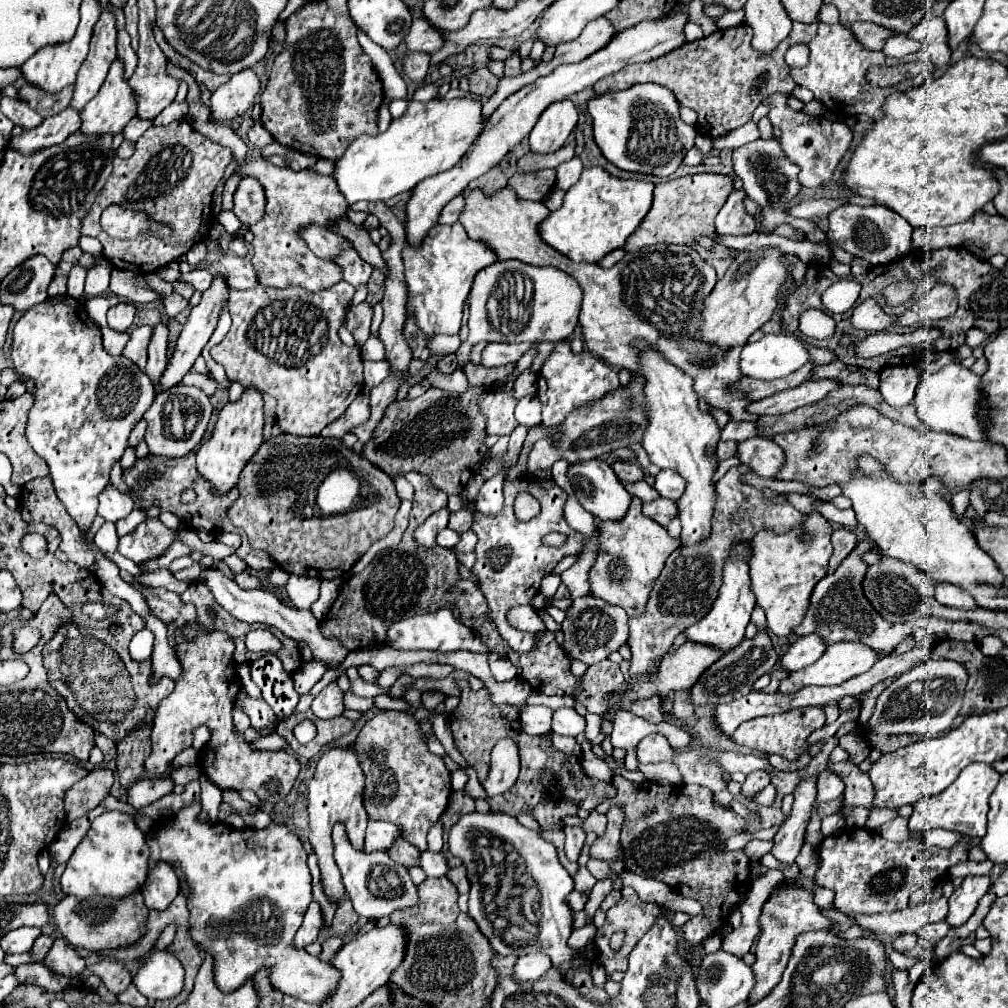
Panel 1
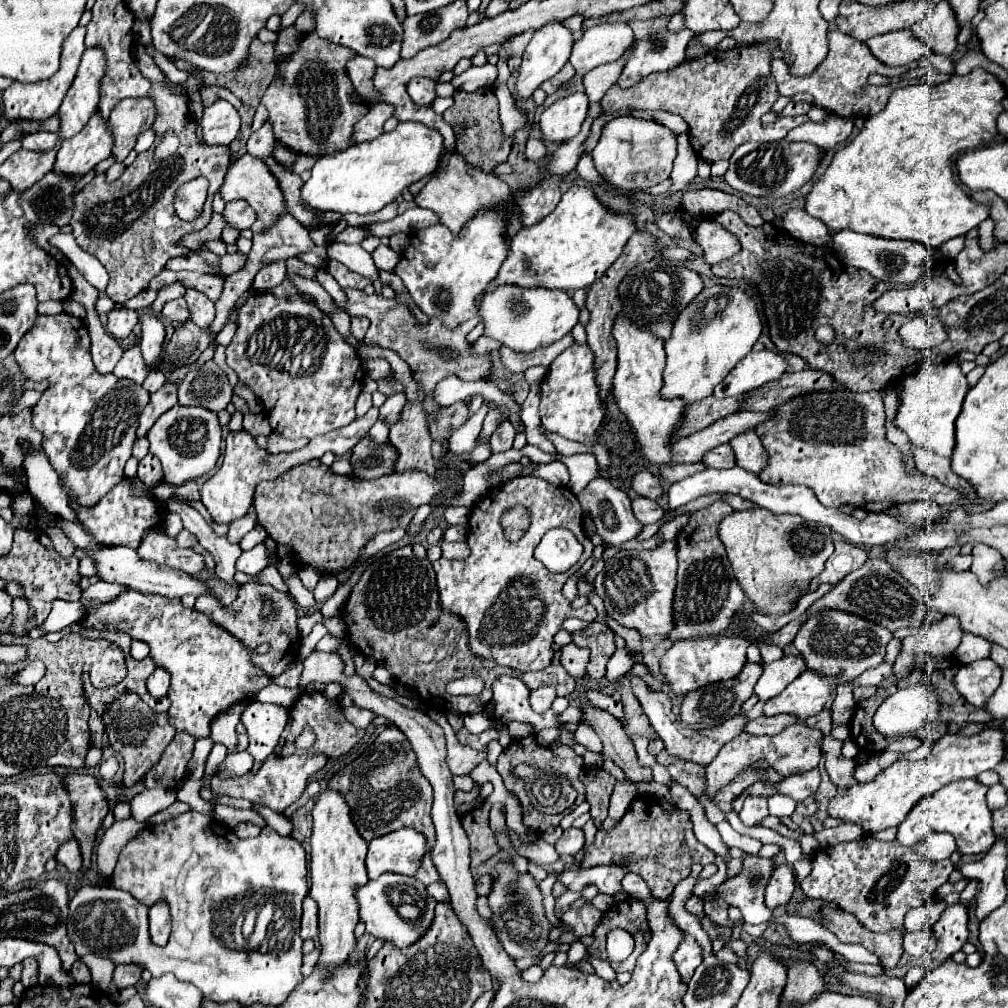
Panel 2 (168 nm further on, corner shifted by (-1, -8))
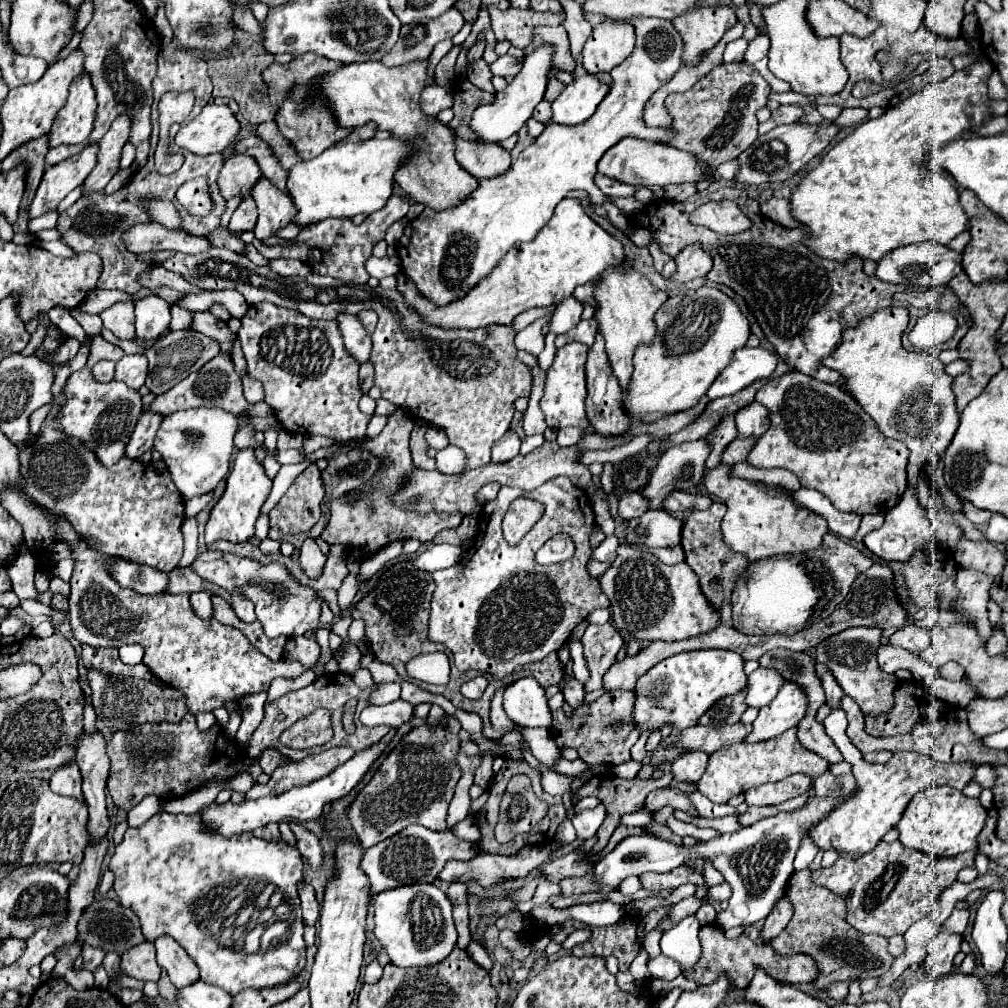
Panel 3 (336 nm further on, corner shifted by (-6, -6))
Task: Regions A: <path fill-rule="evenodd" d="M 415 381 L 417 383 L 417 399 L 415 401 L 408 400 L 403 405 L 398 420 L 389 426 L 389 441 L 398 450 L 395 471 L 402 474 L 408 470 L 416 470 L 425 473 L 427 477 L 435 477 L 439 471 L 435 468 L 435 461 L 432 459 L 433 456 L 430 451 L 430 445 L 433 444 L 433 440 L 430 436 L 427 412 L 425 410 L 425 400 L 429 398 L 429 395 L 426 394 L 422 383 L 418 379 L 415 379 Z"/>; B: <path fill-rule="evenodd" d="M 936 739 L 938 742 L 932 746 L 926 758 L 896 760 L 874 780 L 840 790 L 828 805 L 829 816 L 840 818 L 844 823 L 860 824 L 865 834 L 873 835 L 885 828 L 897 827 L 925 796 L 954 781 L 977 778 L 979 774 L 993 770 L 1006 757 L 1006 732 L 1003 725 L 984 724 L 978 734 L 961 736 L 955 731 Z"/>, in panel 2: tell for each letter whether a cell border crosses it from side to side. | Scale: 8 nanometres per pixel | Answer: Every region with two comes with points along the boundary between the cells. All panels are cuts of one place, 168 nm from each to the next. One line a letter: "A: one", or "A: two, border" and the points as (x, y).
A: one
B: one

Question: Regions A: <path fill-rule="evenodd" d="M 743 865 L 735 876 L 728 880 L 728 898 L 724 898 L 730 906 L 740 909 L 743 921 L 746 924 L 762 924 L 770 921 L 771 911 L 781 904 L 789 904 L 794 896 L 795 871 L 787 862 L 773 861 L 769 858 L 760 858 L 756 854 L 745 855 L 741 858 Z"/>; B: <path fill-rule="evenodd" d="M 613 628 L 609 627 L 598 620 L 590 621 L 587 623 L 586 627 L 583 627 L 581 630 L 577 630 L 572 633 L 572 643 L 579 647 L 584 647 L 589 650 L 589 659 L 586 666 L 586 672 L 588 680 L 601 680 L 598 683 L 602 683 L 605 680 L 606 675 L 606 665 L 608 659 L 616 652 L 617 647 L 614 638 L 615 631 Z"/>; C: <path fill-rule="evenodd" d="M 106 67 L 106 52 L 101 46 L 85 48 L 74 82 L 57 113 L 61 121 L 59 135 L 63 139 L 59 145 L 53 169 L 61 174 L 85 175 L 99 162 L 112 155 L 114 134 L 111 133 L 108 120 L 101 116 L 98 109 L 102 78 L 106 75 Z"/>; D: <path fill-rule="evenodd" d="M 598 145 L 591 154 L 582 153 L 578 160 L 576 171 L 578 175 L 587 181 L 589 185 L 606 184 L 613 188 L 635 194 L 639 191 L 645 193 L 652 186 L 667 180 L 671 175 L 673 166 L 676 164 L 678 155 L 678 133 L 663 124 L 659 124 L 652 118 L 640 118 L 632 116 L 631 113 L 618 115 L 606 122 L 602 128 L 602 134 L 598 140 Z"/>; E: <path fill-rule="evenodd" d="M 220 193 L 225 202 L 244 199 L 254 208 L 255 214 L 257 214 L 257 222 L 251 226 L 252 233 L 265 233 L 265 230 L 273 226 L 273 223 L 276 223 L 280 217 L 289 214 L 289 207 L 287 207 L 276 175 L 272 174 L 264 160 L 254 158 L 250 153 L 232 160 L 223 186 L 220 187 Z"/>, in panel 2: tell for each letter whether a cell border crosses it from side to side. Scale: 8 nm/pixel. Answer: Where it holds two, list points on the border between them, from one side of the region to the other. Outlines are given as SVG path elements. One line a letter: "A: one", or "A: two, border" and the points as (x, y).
A: two, border (776, 861), (764, 889), (765, 906), (770, 911)
B: one
C: two, border (97, 108), (76, 133), (63, 139)
D: two, border (591, 154), (593, 165), (604, 183)
E: one

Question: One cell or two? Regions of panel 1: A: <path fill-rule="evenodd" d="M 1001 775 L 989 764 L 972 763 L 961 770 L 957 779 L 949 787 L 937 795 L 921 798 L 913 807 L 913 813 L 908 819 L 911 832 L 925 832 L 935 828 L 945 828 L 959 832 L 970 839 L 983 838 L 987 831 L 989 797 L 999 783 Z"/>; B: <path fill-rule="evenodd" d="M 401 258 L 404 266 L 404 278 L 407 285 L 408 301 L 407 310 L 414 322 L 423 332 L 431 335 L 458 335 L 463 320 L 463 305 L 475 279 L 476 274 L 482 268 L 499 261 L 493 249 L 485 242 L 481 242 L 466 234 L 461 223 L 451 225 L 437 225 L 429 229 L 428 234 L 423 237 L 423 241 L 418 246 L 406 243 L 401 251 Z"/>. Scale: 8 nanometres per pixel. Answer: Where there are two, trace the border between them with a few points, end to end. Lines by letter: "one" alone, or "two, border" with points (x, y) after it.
A: one
B: one

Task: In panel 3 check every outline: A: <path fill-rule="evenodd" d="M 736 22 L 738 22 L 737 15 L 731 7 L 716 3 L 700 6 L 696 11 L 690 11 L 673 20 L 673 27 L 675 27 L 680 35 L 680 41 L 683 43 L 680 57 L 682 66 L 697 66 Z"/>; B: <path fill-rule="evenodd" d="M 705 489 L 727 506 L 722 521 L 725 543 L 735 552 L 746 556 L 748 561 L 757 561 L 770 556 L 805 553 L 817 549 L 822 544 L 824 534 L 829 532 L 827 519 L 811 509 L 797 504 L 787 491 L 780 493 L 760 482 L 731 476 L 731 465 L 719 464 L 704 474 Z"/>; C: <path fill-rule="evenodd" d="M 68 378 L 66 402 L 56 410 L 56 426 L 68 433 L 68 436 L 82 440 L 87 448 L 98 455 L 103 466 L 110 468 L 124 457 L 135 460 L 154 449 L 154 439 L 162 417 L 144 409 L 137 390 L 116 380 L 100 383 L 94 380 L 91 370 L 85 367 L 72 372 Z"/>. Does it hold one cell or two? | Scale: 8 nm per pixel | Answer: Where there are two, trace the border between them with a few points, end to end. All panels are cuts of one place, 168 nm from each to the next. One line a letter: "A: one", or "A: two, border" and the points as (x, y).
A: one
B: one
C: two, border (145, 410), (138, 417), (124, 445), (124, 456)

